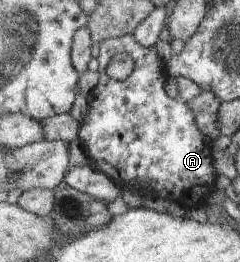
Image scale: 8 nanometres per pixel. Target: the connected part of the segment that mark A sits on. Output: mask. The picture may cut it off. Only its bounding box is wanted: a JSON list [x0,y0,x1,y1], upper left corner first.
[79,35,218,209]

